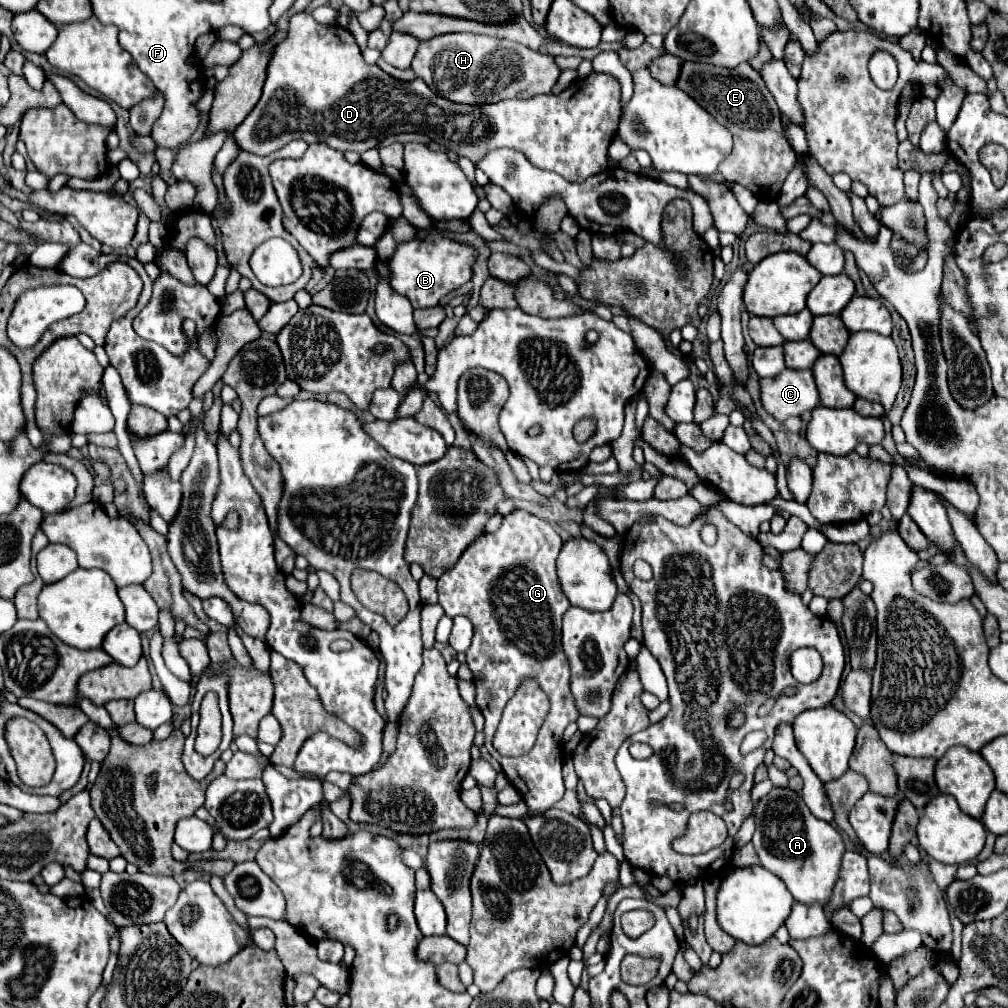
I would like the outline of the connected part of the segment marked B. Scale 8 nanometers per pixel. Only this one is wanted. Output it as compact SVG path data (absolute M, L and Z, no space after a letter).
M429 234L425 238L415 236L407 242L399 242L387 264L391 272L391 288L409 298L413 308L431 308L437 306L443 296L451 294L473 278L475 262L477 250L471 244L457 242L441 234Z

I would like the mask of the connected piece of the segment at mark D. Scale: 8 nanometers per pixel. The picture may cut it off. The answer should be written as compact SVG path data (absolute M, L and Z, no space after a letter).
M301 12L291 18L287 38L273 48L267 64L263 96L251 114L243 120L243 124L235 130L233 138L241 150L259 156L275 152L293 138L301 138L307 144L325 142L335 150L353 150L357 154L363 154L391 134L419 132L427 134L447 150L453 150L457 156L469 158L473 164L477 164L487 152L493 152L495 148L513 148L525 154L527 160L541 170L557 172L571 182L583 182L585 178L607 168L607 148L615 137L615 128L621 116L619 96L621 86L615 76L591 72L587 78L577 78L561 94L533 96L531 100L501 100L485 106L455 104L431 92L431 88L419 78L403 82L383 72L377 64L367 64L353 34L347 28L339 24L319 24L311 14Z

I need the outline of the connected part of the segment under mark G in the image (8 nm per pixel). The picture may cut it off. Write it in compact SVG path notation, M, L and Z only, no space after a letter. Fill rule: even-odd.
M517 508L503 516L497 532L477 536L459 560L441 574L437 584L439 604L445 614L449 618L465 616L473 624L475 636L465 654L467 666L473 672L475 702L485 716L485 748L523 796L529 814L541 814L563 798L561 736L567 724L575 722L579 716L569 690L569 664L561 648L561 616L571 606L555 572L561 544L559 534L547 520ZM519 646L523 648L523 656L513 656ZM525 676L537 680L539 688L549 696L551 708L537 734L535 746L523 756L505 758L493 750L491 740L507 700L511 700Z

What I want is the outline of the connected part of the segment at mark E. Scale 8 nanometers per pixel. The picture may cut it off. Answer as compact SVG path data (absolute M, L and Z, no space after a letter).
M685 62L677 80L677 88L691 94L719 124L723 124L735 140L733 152L719 164L719 174L727 182L737 182L751 190L759 200L775 200L783 180L793 168L793 152L781 132L779 108L767 90L763 78L749 64L735 68L719 68L713 64Z

